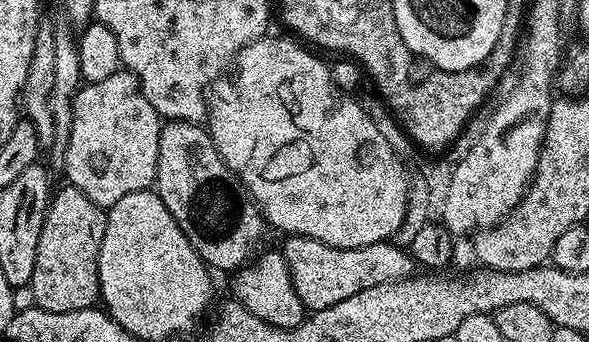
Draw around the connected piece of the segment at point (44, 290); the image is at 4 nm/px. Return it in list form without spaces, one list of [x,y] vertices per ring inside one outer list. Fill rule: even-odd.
[[[70,185],[52,194],[47,205],[47,216],[41,229],[41,241],[37,241],[37,265],[33,269],[33,277],[29,286],[33,289],[35,306],[45,309],[49,313],[65,313],[66,311],[80,311],[86,307],[96,306],[99,297],[99,254],[101,241],[105,237],[107,228],[107,212],[98,207],[81,189]]]

